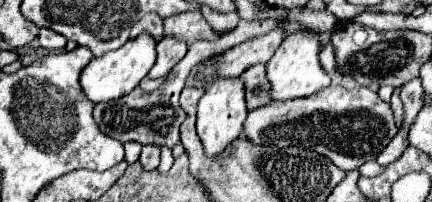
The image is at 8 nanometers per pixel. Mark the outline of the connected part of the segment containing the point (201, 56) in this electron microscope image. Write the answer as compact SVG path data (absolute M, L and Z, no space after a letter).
M272 18L262 20L262 22L260 22L260 20L240 20L238 28L232 30L232 32L228 32L228 34L224 34L222 38L212 40L212 42L196 42L196 44L192 44L192 46L188 48L188 54L182 58L180 64L176 64L176 66L172 68L170 76L166 78L166 82L164 82L158 90L154 90L154 92L144 92L142 88L136 88L136 90L132 90L130 94L118 98L118 100L96 104L96 106L94 106L94 120L96 120L98 128L100 128L104 134L108 134L110 138L120 140L120 142L130 142L130 140L134 140L134 142L140 142L140 144L156 144L156 146L174 148L176 144L180 144L178 128L180 128L180 124L182 124L184 118L186 118L186 114L182 112L182 108L180 108L180 104L178 104L178 96L180 96L180 92L184 90L184 82L186 82L190 70L192 70L196 64L200 64L202 60L208 60L208 58L212 58L212 56L216 56L216 54L222 54L224 50L228 50L228 48L232 48L232 46L236 46L236 44L240 44L240 42L246 42L246 40L250 40L250 38L268 34L268 32L272 32L272 30L276 30L276 28L282 28L286 36L290 36L290 34L294 34L294 32L316 32L316 30L312 30L312 28L308 28L308 26L300 24L300 22L290 22L290 20L282 20L282 22L272 20Z

